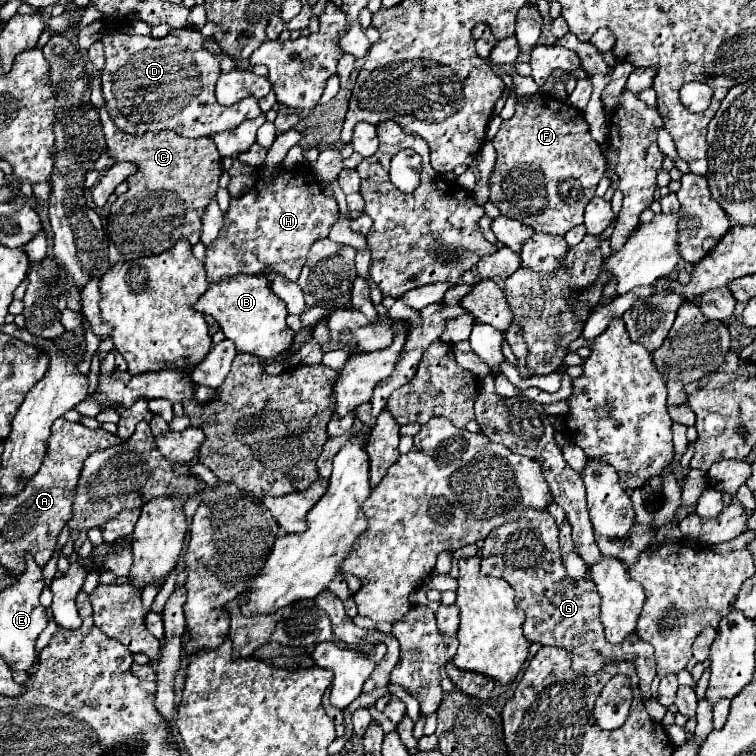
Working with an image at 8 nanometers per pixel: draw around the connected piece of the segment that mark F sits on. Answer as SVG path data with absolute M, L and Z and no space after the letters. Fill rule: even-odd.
M546 95L518 97L516 107L520 107L518 113L512 119L504 121L498 135L492 139L492 145L498 153L498 161L490 179L490 201L500 209L502 215L518 219L534 231L564 235L566 243L574 247L586 235L586 227L580 225L584 219L584 207L594 197L596 185L606 171L600 145L590 137L588 123L582 111L570 107L564 101L554 101Z

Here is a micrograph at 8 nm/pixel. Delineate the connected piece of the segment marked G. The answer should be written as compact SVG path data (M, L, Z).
M524 511L520 519L498 527L488 535L482 547L482 575L500 577L516 591L516 605L526 611L524 635L542 645L556 645L572 651L576 673L598 673L606 661L632 661L640 677L640 691L646 697L656 675L654 651L636 633L624 643L612 645L604 639L600 623L600 595L590 579L574 581L566 575L560 549L558 525L548 511Z

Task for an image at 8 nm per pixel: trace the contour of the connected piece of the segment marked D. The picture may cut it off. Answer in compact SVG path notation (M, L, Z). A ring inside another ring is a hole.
M174 29L164 39L108 31L102 43L106 65L100 79L106 109L112 121L126 133L176 131L184 137L212 137L232 131L242 121L262 113L254 97L246 97L232 107L224 107L216 101L214 85L220 75L220 59L204 49L200 31Z

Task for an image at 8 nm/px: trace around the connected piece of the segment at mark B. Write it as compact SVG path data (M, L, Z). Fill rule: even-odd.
M238 275L212 283L210 289L194 303L194 309L212 315L226 339L236 343L238 353L252 353L262 359L274 359L276 355L290 349L294 341L294 331L286 325L286 305L272 293L268 279L262 275Z

